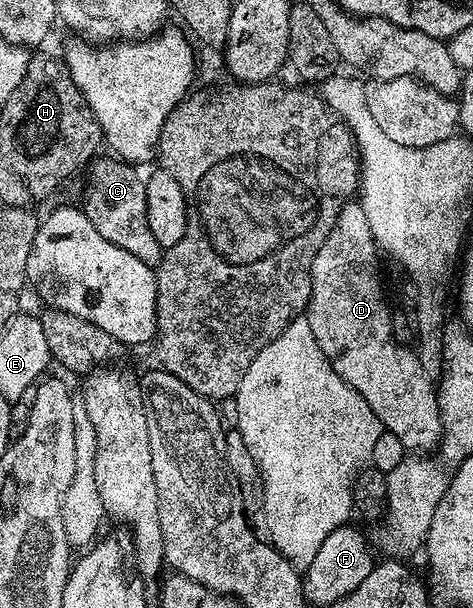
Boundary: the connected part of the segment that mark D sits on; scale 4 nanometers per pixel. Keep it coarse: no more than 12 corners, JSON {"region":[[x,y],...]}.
{"region":[[361,203],[312,253],[304,313],[407,453],[442,443],[436,380],[393,340]]}

